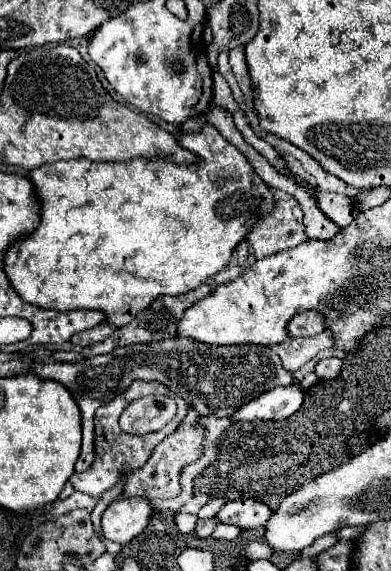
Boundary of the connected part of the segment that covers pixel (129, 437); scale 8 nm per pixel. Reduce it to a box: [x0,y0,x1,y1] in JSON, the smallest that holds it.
[70,382,190,496]

